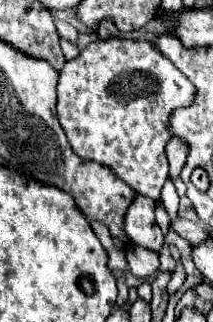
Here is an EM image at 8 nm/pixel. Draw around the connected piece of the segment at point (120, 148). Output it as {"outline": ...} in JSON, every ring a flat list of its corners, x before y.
{"outline":[[118,35,108,41,92,41,74,61,68,61,62,67,56,111,60,125,80,159,106,165,138,195,160,199,162,185,168,179,168,161,164,157,164,147,170,141,168,115,178,107,190,105,192,97,194,89,190,81,160,51,156,51,152,41]]}

